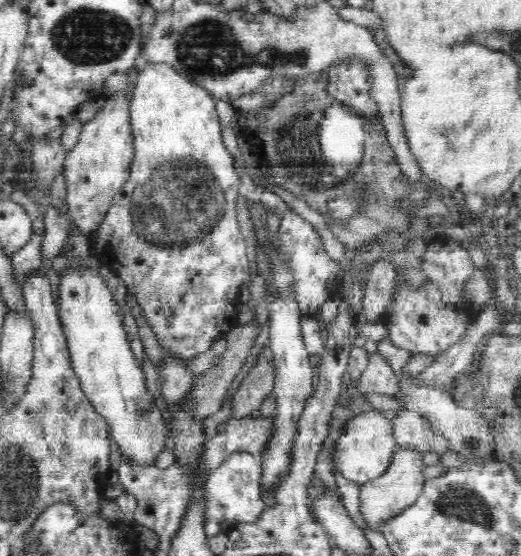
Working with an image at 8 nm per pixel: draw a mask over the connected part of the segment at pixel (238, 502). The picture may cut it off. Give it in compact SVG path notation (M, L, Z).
M250 451L230 453L219 467L209 472L205 487L209 515L206 532L211 539L218 537L225 525L230 527L240 523L252 525L262 517L267 506L260 492L259 475L259 457Z

